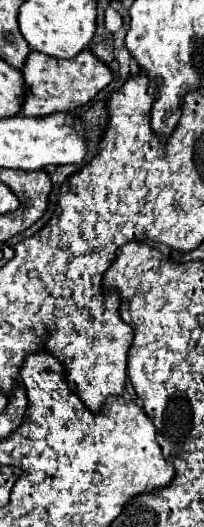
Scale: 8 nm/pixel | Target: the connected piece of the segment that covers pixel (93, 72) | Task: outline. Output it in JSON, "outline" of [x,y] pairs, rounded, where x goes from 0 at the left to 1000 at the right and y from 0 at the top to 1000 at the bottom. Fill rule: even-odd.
{"outline":[[[446,95],[387,99],[348,114],[289,114],[201,99],[152,99],[113,125],[123,148],[123,194],[103,205],[113,220],[240,220],[260,213],[358,213],[426,197],[475,175],[495,175],[544,152],[544,133],[475,114]]]}

